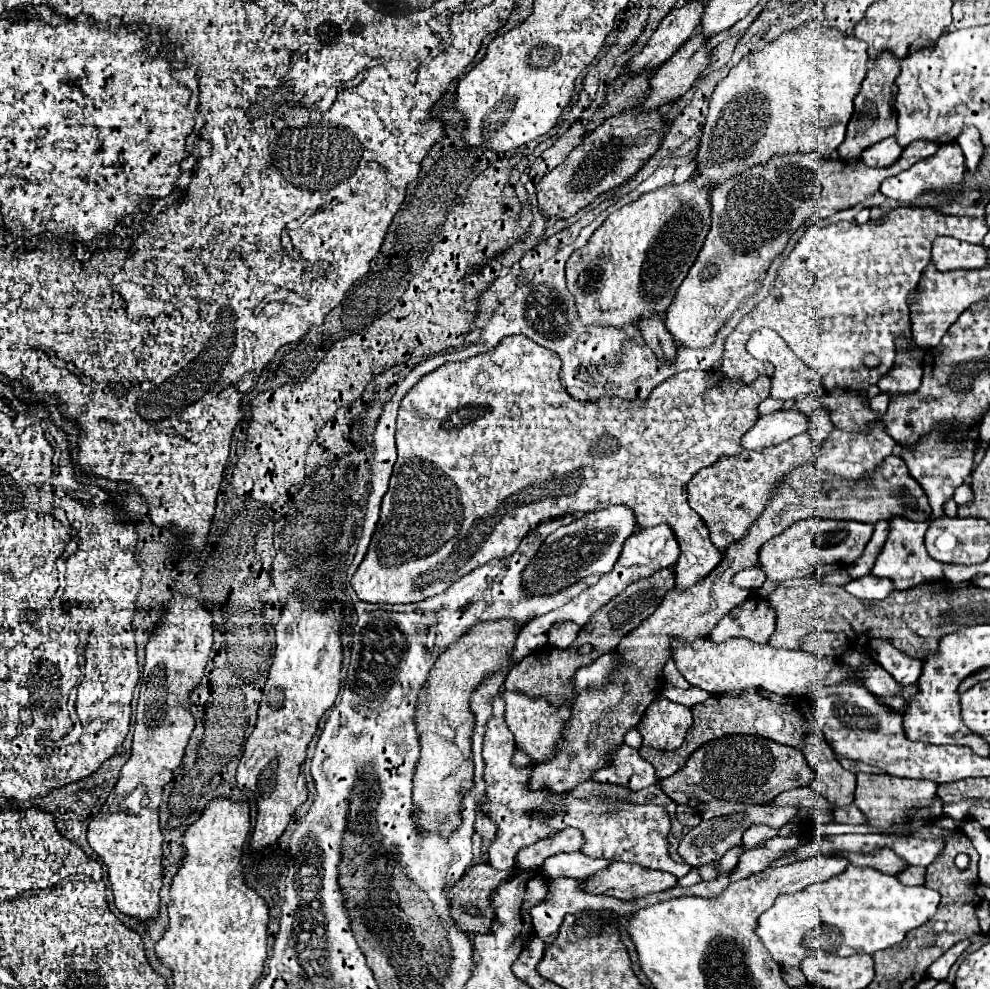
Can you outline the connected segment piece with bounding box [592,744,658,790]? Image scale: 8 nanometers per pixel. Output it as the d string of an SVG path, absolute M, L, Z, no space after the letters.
M626 744L614 750L614 754L610 754L610 766L594 772L592 780L624 784L624 786L630 786L632 790L642 790L658 782L654 768L644 758L640 758L638 750Z

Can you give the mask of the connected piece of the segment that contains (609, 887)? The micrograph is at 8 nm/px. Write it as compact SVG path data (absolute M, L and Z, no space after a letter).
M612 862L600 874L590 876L582 884L582 888L590 894L610 894L630 902L646 894L664 892L668 888L674 888L676 884L678 884L678 878L674 878L668 872L650 870L640 864Z

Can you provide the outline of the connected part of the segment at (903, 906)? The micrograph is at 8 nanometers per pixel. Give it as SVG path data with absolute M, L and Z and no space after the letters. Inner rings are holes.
M850 866L846 872L838 874L836 878L830 878L820 884L812 884L796 894L778 896L774 906L758 918L756 934L780 966L798 968L800 962L812 956L814 952L852 956L858 952L874 954L878 950L894 946L904 940L906 932L930 920L936 914L938 904L940 904L940 894L936 890L930 890L928 886L902 886L894 876L882 874L872 868Z

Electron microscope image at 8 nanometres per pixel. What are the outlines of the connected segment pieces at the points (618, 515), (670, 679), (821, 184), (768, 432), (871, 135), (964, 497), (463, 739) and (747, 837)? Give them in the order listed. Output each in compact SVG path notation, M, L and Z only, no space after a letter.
M624 504L590 512L578 518L576 522L558 528L544 540L544 546L522 572L526 588L534 594L552 594L592 574L610 572L620 556L626 538L632 536L636 528L638 524L634 518L634 510L630 510L630 506Z
M668 660L666 666L664 666L664 682L672 684L672 686L678 686L678 688L688 688L690 682L680 674L680 670L676 668L674 660Z
M912 142L910 146L904 148L900 160L894 166L888 168L868 168L862 162L840 162L836 158L822 158L818 152L810 154L786 154L786 156L774 156L766 164L754 166L736 178L726 180L724 184L716 186L712 190L712 222L710 222L710 232L704 240L704 246L690 268L688 276L680 284L676 298L672 306L666 312L666 328L670 334L680 342L682 346L690 348L706 348L714 344L714 338L718 330L730 320L730 316L738 310L744 298L756 294L760 290L762 280L766 278L766 270L772 264L776 256L782 254L786 248L790 236L814 214L828 218L834 216L836 212L850 210L856 204L864 202L868 196L878 192L878 186L890 178L900 174L902 170L908 170L914 166L914 162L920 162L922 158L928 158L930 154L938 152L938 144L932 142Z
M780 410L770 416L760 416L756 426L744 434L742 446L748 450L760 450L786 442L810 426L810 416L800 410Z
M888 52L882 54L882 58L878 58L874 62L874 66L868 70L862 88L858 92L858 96L854 98L854 116L848 124L848 132L846 132L846 140L838 146L838 156L842 160L858 160L862 150L866 150L866 146L874 146L874 142L882 142L882 138L888 138L896 132L896 110L894 110L894 98L898 94L898 86L896 86L896 76L900 74L900 62L896 58L892 58Z
M962 484L962 486L956 488L956 492L954 492L954 502L956 502L958 506L964 506L966 502L970 502L970 498L974 498L974 492L970 490L968 484Z
M506 618L498 622L476 622L466 634L460 634L440 656L430 670L426 684L418 694L416 706L416 730L420 742L420 758L414 770L414 824L418 824L420 836L438 834L450 838L458 822L462 822L462 794L474 786L472 764L472 734L474 714L470 710L470 696L484 678L510 670L514 666L512 648L522 632L518 622Z
M750 826L746 832L744 832L744 846L746 848L754 848L758 842L764 842L768 838L774 838L778 836L778 830L776 828L770 828L770 826Z

